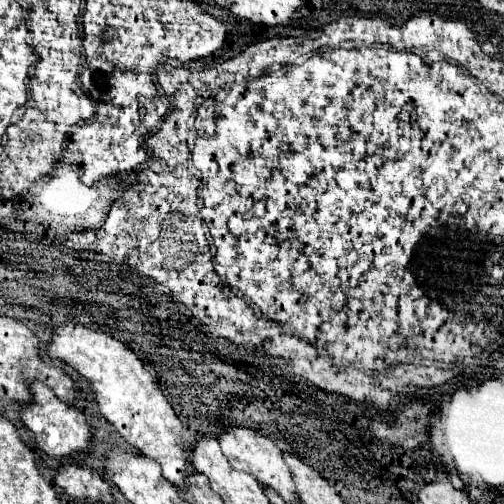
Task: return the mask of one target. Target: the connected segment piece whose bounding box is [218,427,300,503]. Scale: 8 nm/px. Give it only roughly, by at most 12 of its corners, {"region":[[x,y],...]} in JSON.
{"region":[[248,427],[218,433],[230,465],[300,503],[282,451]]}

